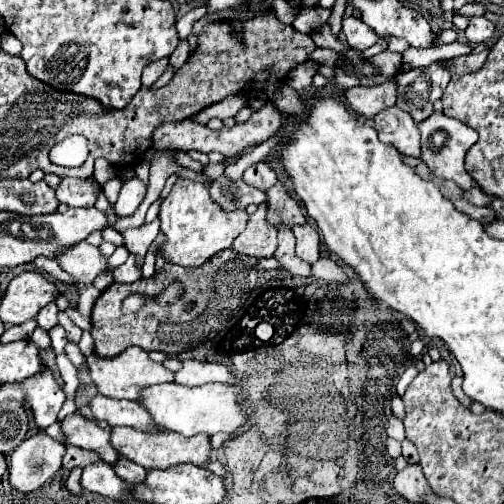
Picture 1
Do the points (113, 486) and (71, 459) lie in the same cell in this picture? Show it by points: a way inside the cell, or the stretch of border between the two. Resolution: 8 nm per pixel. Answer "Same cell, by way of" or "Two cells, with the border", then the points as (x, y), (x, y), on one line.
Two cells, with the border (83, 468), (85, 468), (85, 466), (88, 466), (90, 463), (101, 461)

